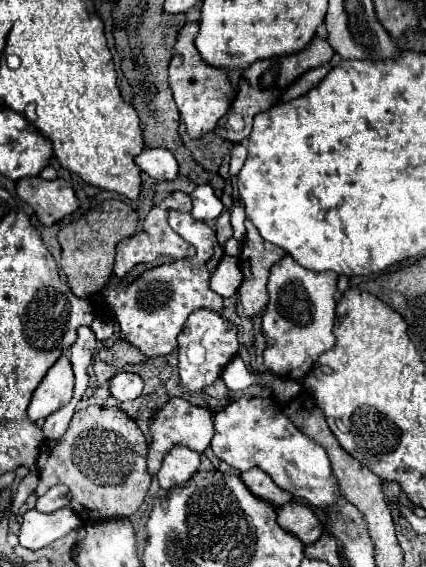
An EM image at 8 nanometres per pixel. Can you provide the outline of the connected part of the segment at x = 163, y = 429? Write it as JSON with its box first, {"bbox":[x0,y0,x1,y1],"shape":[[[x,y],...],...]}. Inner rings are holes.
{"bbox":[147,398,213,476],"shape":[[[171,398],[163,408],[157,410],[155,418],[151,420],[151,436],[153,436],[153,444],[149,446],[147,464],[149,464],[151,476],[155,476],[167,448],[171,448],[173,444],[185,444],[199,454],[205,452],[205,448],[211,444],[211,438],[213,438],[213,416],[207,408],[193,406],[193,404],[189,404],[187,400],[181,400],[181,398]]]}

